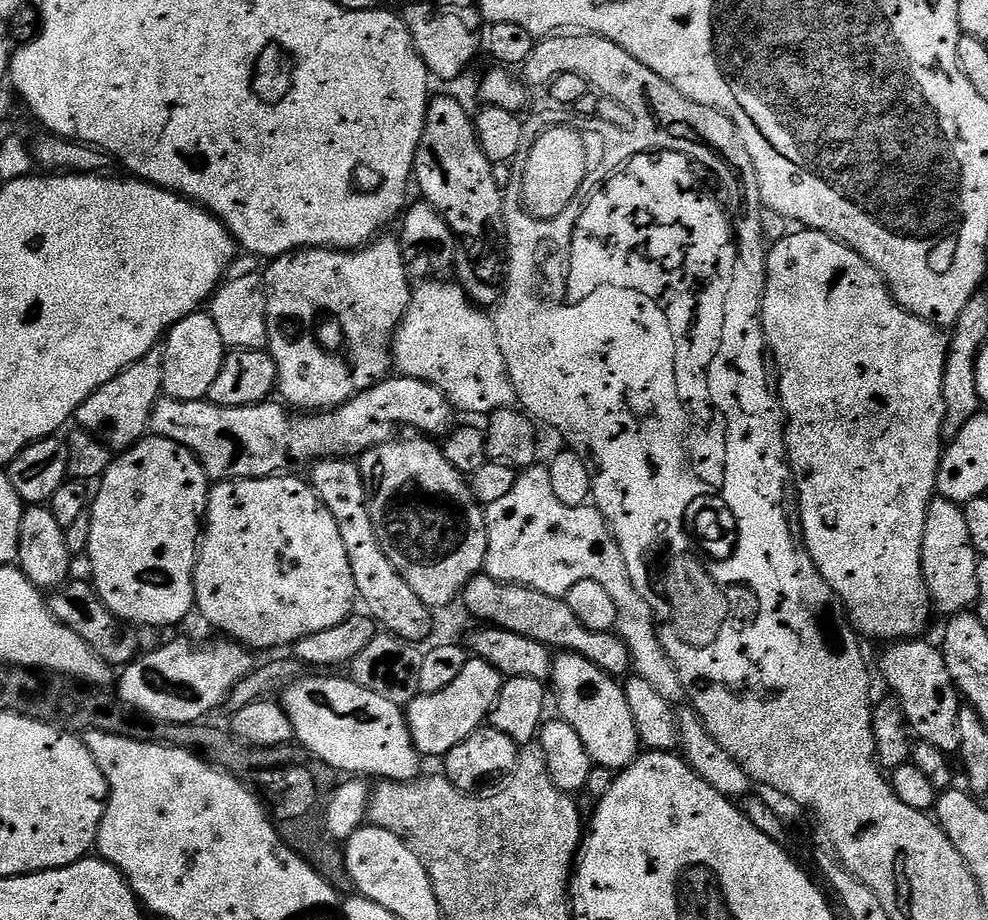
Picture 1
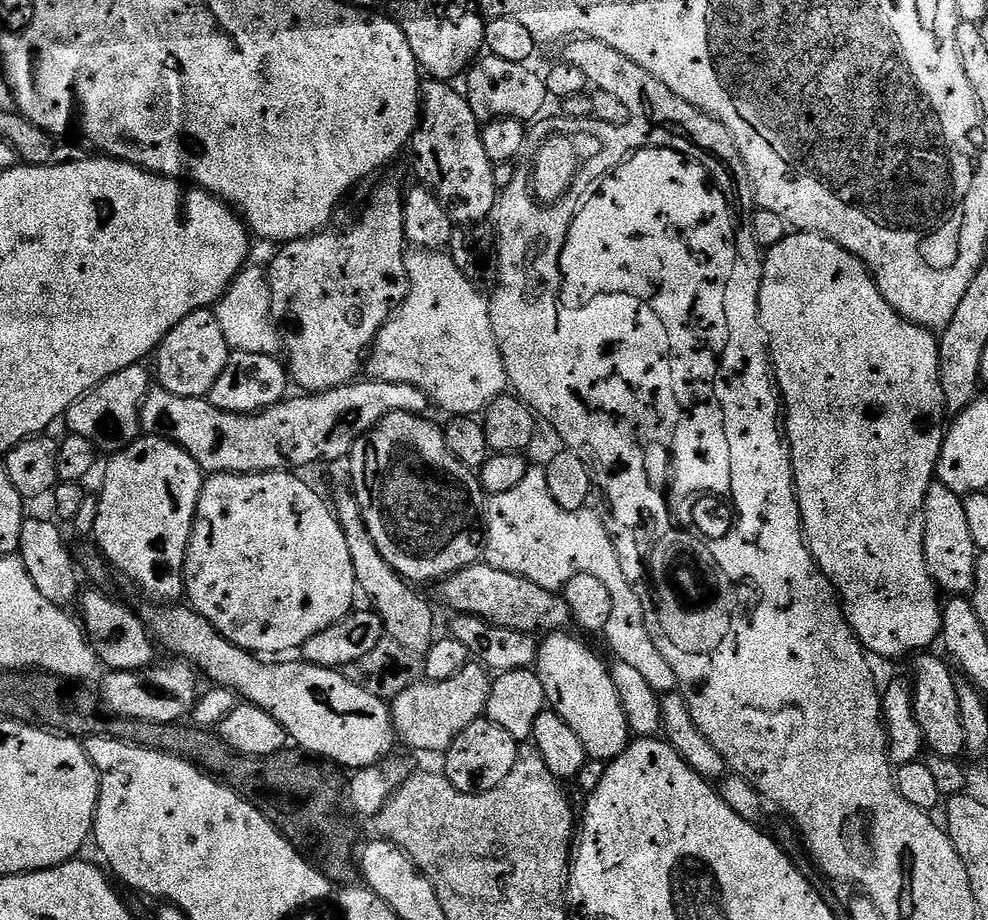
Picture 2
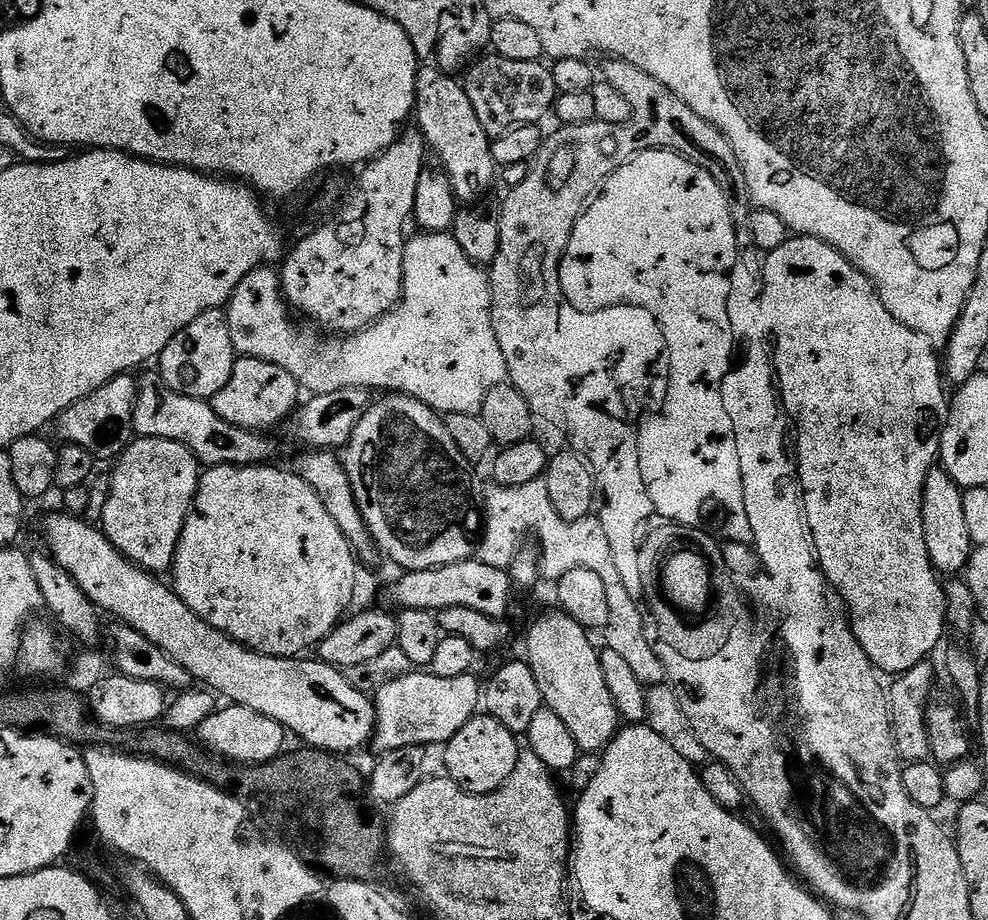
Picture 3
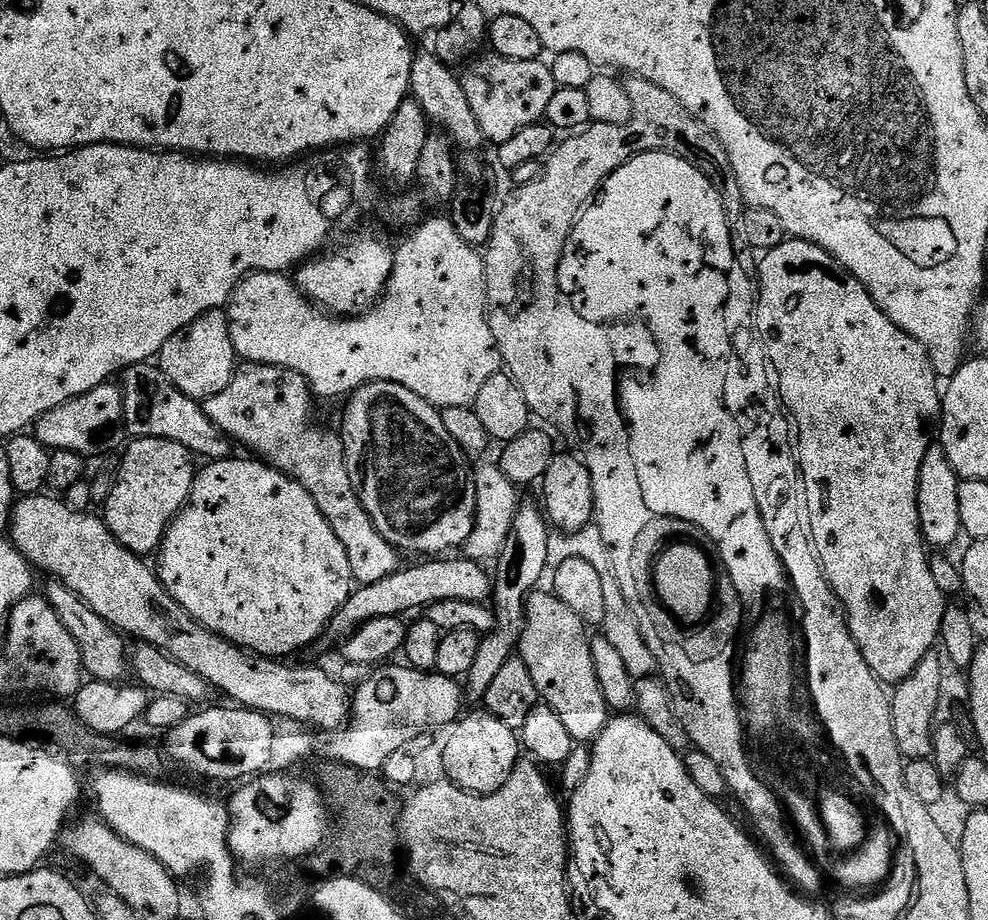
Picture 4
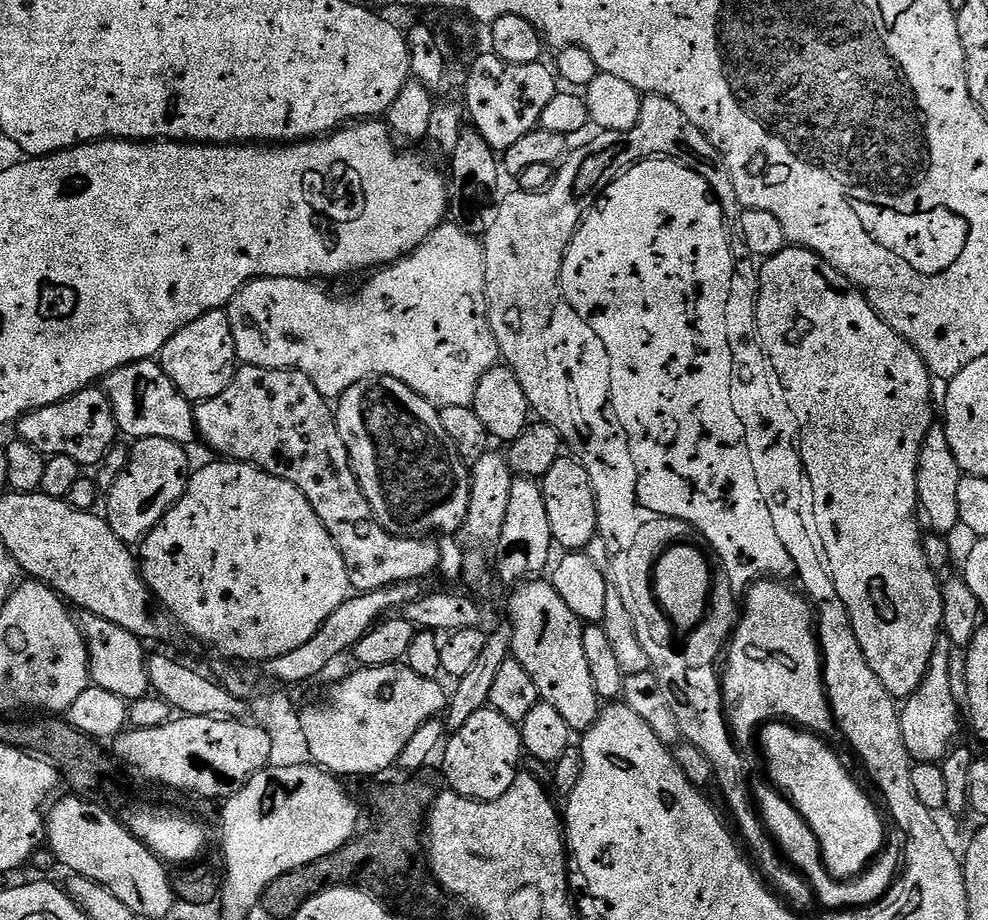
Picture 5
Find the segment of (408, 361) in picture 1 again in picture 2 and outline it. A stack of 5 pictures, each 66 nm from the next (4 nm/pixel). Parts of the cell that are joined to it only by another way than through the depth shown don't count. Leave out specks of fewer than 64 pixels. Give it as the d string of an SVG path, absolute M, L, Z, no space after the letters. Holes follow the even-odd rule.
M412 250L407 257L408 296L376 336L366 360L367 375L374 380L398 382L422 390L449 417L479 417L509 387L504 359L494 338L489 297L476 289L477 281L464 274L447 251Z

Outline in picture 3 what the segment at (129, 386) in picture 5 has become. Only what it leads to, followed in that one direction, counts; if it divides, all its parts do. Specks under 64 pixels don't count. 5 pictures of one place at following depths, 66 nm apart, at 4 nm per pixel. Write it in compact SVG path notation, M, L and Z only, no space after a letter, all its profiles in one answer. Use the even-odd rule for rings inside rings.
M156 374L139 377L132 427L137 437L166 438L185 444L201 465L213 468L223 464L264 466L276 452L271 435L251 432L226 422L226 418L218 418L209 401L190 398L170 390Z

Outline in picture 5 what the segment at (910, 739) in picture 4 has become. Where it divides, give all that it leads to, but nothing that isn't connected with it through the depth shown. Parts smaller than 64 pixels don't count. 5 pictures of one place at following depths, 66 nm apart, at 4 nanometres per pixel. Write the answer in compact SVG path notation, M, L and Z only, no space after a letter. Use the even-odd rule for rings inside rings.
M941 634L936 639L926 678L922 678L922 686L918 686L918 690L914 690L914 694L903 701L899 709L902 742L906 742L906 750L917 764L943 761L957 743L962 704L961 701L960 704L956 701L956 692L952 689L952 652L954 653L953 645L948 643L947 636Z

